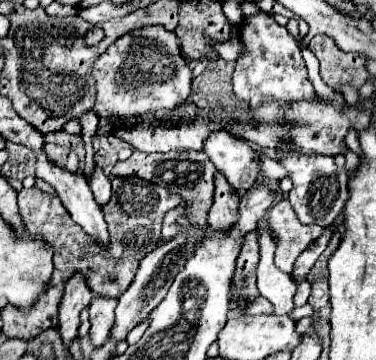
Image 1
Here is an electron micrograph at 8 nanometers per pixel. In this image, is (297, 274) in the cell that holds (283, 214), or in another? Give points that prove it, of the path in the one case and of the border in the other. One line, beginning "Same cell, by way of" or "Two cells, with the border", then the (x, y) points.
Two cells, with the border (289, 273), (294, 267), (296, 258), (314, 240), (317, 240), (325, 229)

